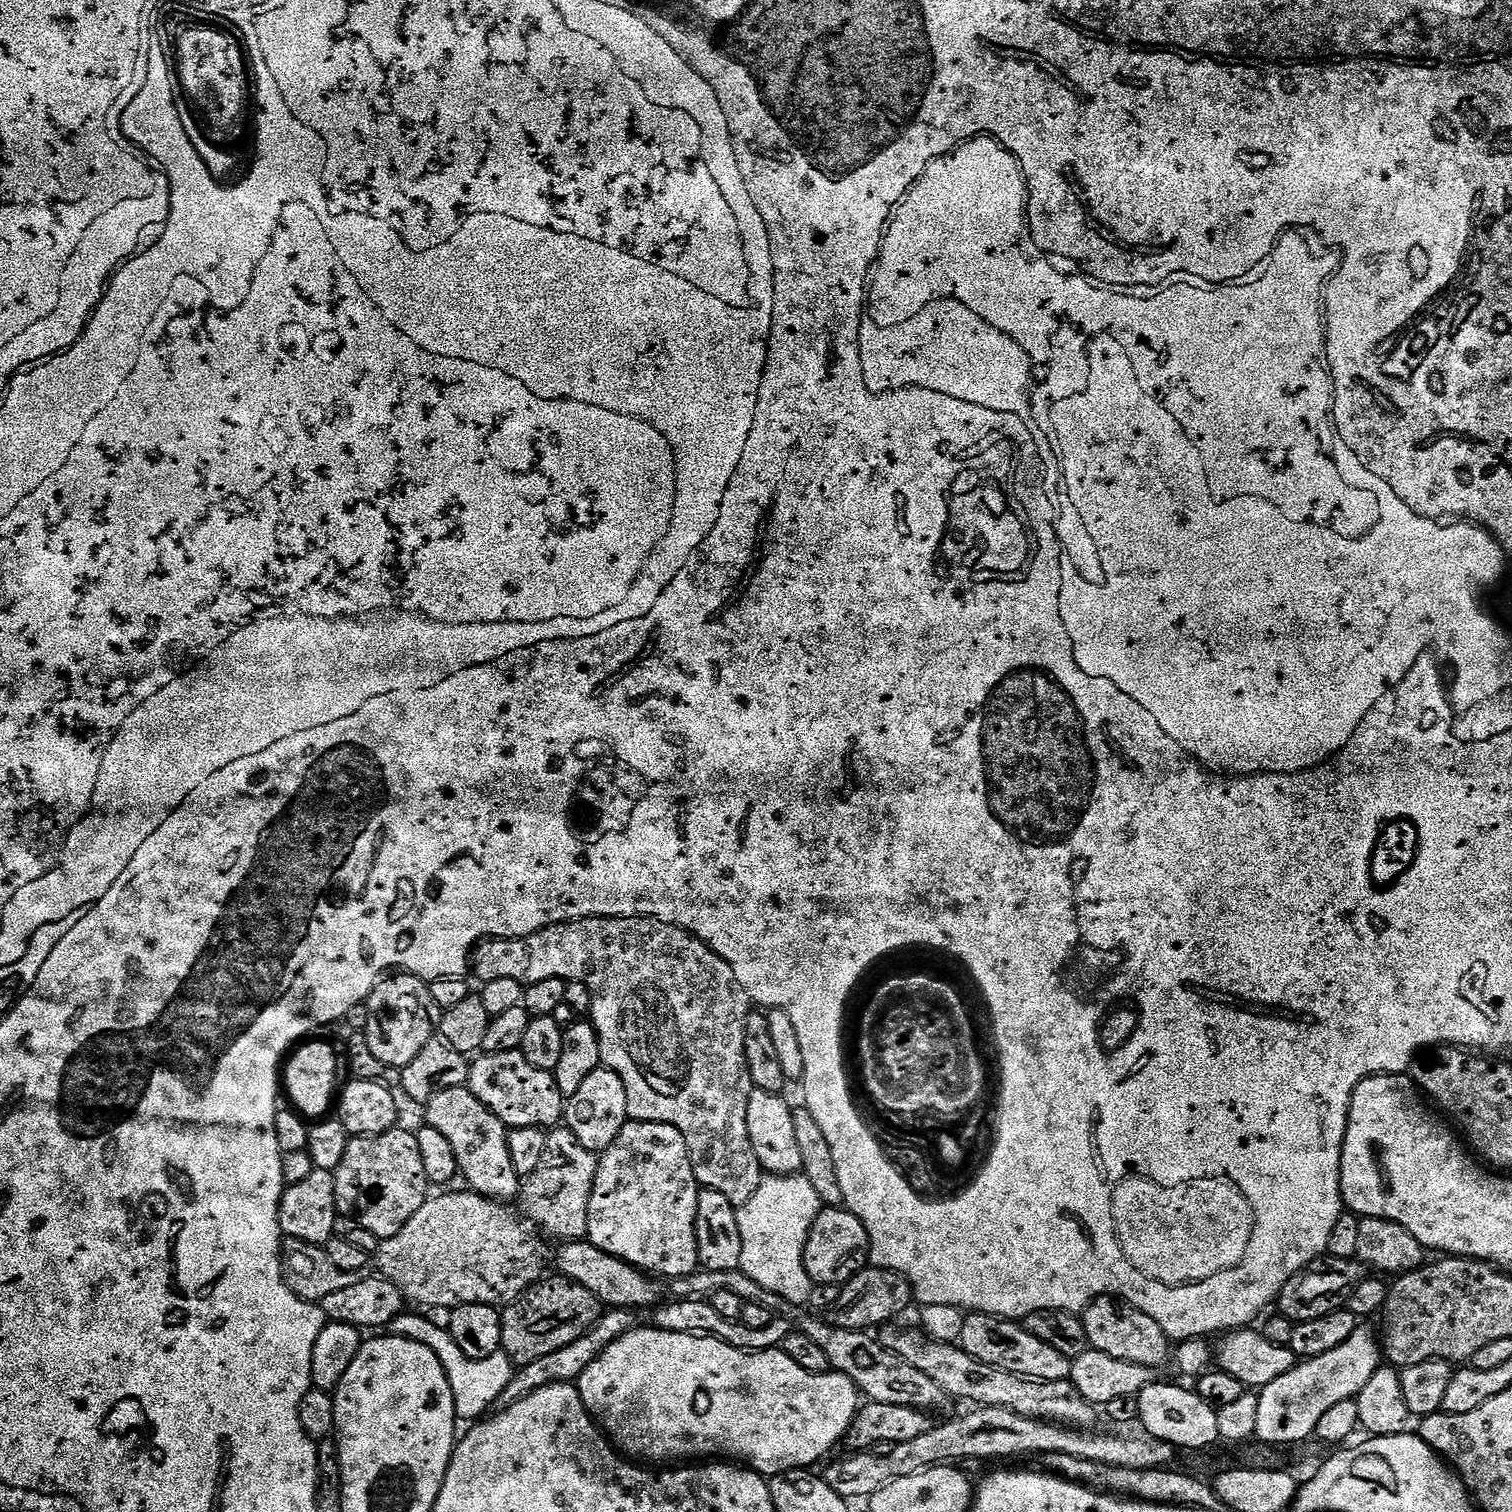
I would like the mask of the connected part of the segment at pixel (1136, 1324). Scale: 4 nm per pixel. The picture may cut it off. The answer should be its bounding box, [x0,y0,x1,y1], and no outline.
[1082,1296,1174,1370]

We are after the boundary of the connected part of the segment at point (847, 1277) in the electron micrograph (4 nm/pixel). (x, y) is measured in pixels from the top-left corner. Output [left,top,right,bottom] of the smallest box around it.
[804,1206,869,1286]

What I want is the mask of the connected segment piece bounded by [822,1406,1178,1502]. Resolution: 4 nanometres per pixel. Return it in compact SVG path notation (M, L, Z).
M983 1406L977 1407L975 1410L968 1410L972 1412L968 1412L965 1416L956 1416L953 1420L948 1420L945 1424L940 1424L940 1422L933 1423L932 1428L930 1430L926 1430L926 1434L921 1434L919 1438L914 1438L910 1442L902 1442L901 1444L896 1444L894 1446L894 1451L891 1455L877 1455L872 1450L856 1450L851 1454L852 1456L844 1456L841 1460L836 1460L832 1465L829 1466L828 1469L822 1472L824 1481L828 1483L830 1486L830 1490L834 1490L838 1495L844 1497L845 1500L849 1502L855 1502L855 1500L860 1500L863 1498L871 1498L874 1494L878 1494L878 1490L882 1490L886 1486L890 1486L890 1482L894 1482L898 1478L906 1478L910 1474L918 1474L919 1472L923 1472L925 1468L938 1468L941 1466L952 1466L957 1462L964 1462L960 1460L1008 1460L1011 1456L1037 1456L1037 1458L1043 1458L1048 1454L1070 1454L1076 1458L1089 1459L1090 1462L1101 1463L1103 1466L1112 1466L1112 1467L1125 1467L1129 1470L1154 1470L1155 1468L1167 1469L1172 1459L1175 1456L1178 1456L1178 1450L1174 1445L1167 1444L1166 1442L1162 1442L1158 1438L1154 1438L1153 1436L1149 1436L1147 1434L1139 1434L1140 1436L1091 1436L1093 1433L1088 1430L1073 1430L1071 1427L1065 1426L1063 1424L1058 1424L1050 1420L1039 1420L1038 1418L1030 1418L1029 1416L1023 1416L1022 1414L1018 1414L1014 1410L1010 1410L1009 1408L986 1408Z

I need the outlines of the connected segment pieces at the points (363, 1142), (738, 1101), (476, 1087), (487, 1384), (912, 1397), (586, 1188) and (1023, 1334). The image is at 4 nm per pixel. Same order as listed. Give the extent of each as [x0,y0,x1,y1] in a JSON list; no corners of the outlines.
[[334,1126,430,1241],[470,916,766,1206],[468,1050,566,1129],[386,1306,514,1422],[798,1316,946,1410],[518,1126,600,1241],[958,1312,1072,1382]]

